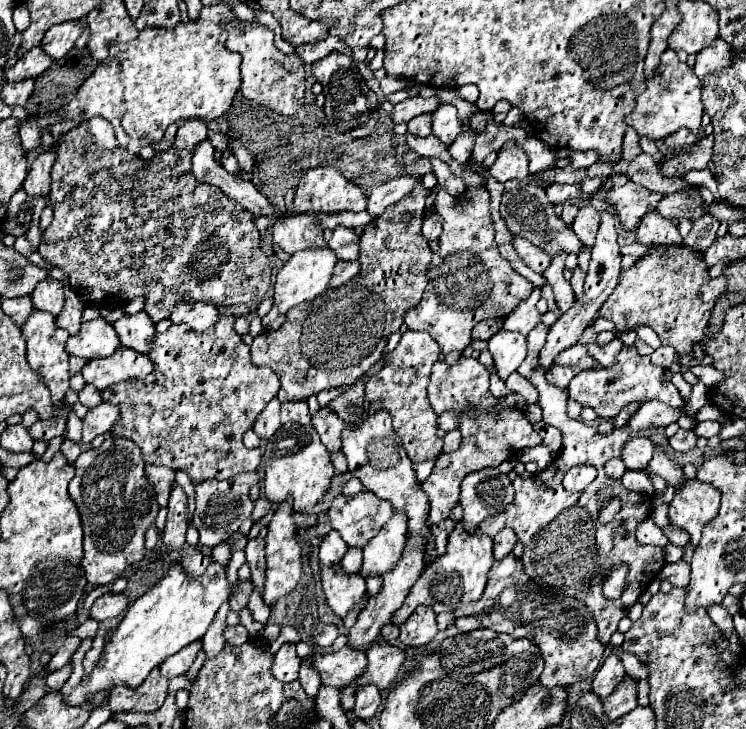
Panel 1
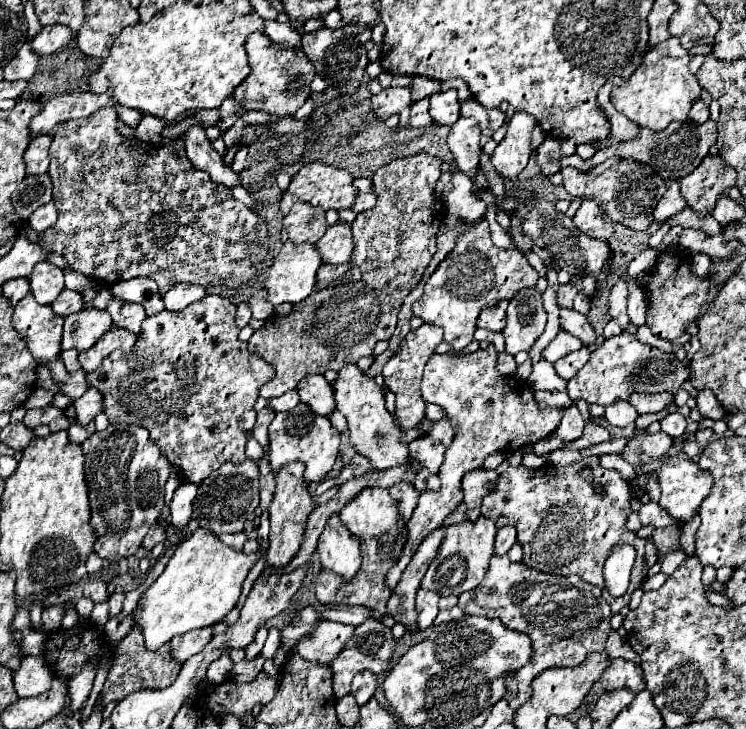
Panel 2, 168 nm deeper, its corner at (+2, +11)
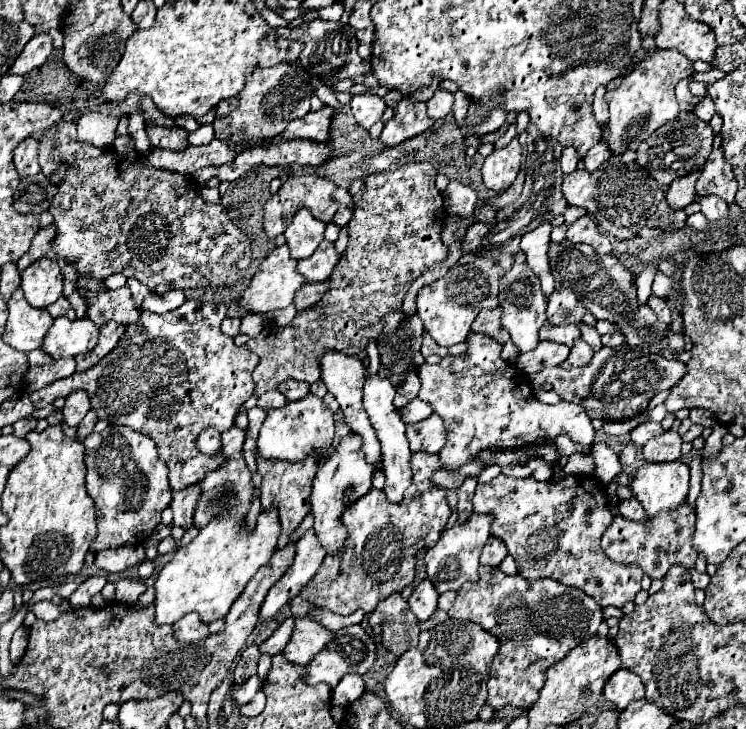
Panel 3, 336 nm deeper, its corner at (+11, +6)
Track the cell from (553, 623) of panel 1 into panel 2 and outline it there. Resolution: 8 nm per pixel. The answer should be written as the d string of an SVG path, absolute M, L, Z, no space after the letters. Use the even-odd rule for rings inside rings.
M494 555L490 559L482 585L458 597L458 607L468 615L498 617L508 629L526 633L532 639L532 657L516 677L506 679L506 701L518 709L530 699L532 679L548 667L576 667L590 653L602 653L610 633L610 607L602 599L602 589L582 581L578 575L560 577L540 573L524 563L512 563L508 555Z

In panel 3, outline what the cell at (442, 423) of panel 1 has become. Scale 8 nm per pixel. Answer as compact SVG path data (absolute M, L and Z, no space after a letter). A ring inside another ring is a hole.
M413 398L413 402L409 402L409 406L401 408L401 420L403 420L405 424L421 422L421 420L429 418L431 414L433 414L433 408L431 408L427 402L419 400L419 398Z

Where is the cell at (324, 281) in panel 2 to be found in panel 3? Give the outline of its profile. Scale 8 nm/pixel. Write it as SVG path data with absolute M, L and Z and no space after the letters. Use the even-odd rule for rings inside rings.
M315 282L315 284L301 286L301 290L297 290L297 294L295 294L295 306L297 306L297 310L311 308L315 302L321 300L321 296L325 294L325 290L327 290L325 282Z

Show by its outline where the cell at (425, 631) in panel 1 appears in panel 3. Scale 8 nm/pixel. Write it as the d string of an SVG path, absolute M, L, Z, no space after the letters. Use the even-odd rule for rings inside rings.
M425 578L419 586L415 586L411 598L409 598L409 608L417 616L419 622L425 622L435 610L437 610L437 590L429 578Z

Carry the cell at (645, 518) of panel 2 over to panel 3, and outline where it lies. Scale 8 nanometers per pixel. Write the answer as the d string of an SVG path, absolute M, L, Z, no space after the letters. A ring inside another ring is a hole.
M635 498L621 500L621 504L619 504L619 514L625 516L625 518L629 518L629 520L635 520L635 522L641 522L641 520L647 518L643 506L641 506Z

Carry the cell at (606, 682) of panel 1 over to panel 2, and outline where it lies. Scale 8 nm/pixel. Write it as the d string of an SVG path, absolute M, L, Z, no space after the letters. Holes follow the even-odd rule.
M612 659L606 671L600 677L600 683L604 689L630 689L632 693L638 693L644 689L642 681L642 669L626 659Z

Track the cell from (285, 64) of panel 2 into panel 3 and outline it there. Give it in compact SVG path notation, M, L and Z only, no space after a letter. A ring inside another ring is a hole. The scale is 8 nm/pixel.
M279 64L273 68L257 68L247 80L243 92L231 100L219 102L215 108L215 138L229 142L229 146L239 146L241 142L257 142L275 138L285 130L291 120L309 114L309 98L313 86L309 76L295 64Z

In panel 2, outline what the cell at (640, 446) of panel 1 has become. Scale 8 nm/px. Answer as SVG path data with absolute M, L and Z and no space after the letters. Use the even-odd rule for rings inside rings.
M656 433L656 435L644 435L642 439L642 453L646 453L648 457L662 457L672 445L672 439L666 433Z

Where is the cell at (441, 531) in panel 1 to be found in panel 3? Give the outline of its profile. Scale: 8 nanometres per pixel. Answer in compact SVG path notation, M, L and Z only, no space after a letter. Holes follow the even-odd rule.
M393 594L379 602L377 610L369 618L369 624L381 626L383 644L395 656L401 656L419 642L419 622L401 594Z

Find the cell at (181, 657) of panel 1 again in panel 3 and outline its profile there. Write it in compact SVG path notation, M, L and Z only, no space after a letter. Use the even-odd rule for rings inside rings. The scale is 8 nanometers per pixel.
M189 612L181 620L177 620L173 624L173 632L175 632L175 638L183 642L199 642L209 634L207 624L201 622L201 616L197 612Z

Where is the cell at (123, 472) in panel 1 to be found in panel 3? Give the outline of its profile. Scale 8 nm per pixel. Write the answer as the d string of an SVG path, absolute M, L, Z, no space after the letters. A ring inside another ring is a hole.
M109 426L103 432L93 432L85 440L85 464L87 464L87 492L97 508L97 538L91 544L91 552L103 552L107 548L119 548L125 544L145 544L161 522L161 512L169 506L171 488L167 482L167 466L159 460L153 440L127 426Z

